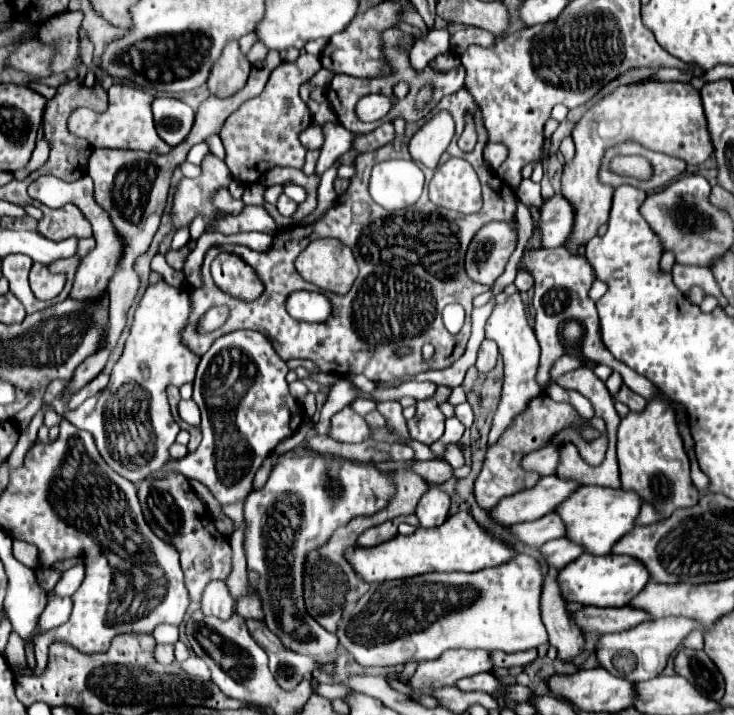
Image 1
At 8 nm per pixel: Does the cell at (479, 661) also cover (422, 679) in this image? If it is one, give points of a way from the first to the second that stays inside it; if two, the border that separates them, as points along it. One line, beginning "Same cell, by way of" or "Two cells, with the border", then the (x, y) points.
Same cell, by way of (451, 666)

